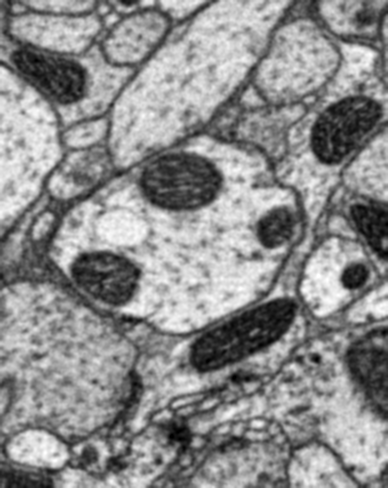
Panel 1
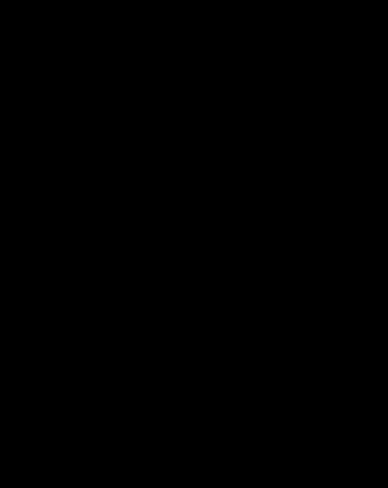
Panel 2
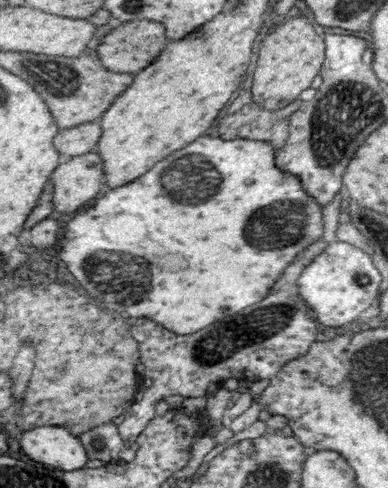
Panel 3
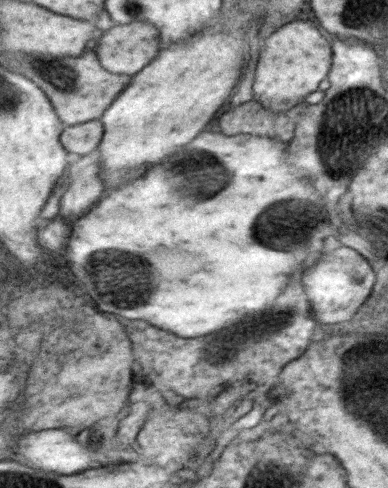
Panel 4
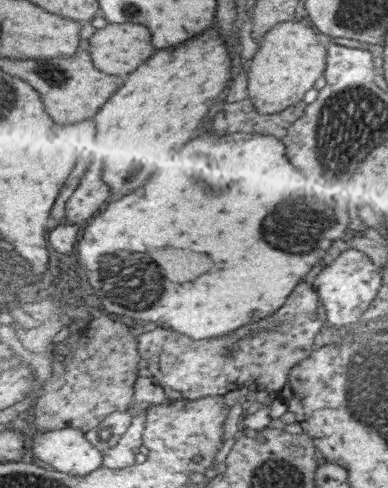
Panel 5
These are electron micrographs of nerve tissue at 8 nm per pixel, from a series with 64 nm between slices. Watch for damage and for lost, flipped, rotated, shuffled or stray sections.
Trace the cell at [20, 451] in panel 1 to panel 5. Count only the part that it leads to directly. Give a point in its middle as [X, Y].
[71, 451]

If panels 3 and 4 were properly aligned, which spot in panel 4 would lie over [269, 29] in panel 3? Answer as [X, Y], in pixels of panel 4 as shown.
[270, 27]

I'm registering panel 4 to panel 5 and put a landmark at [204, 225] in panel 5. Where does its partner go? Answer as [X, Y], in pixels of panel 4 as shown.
[198, 224]

